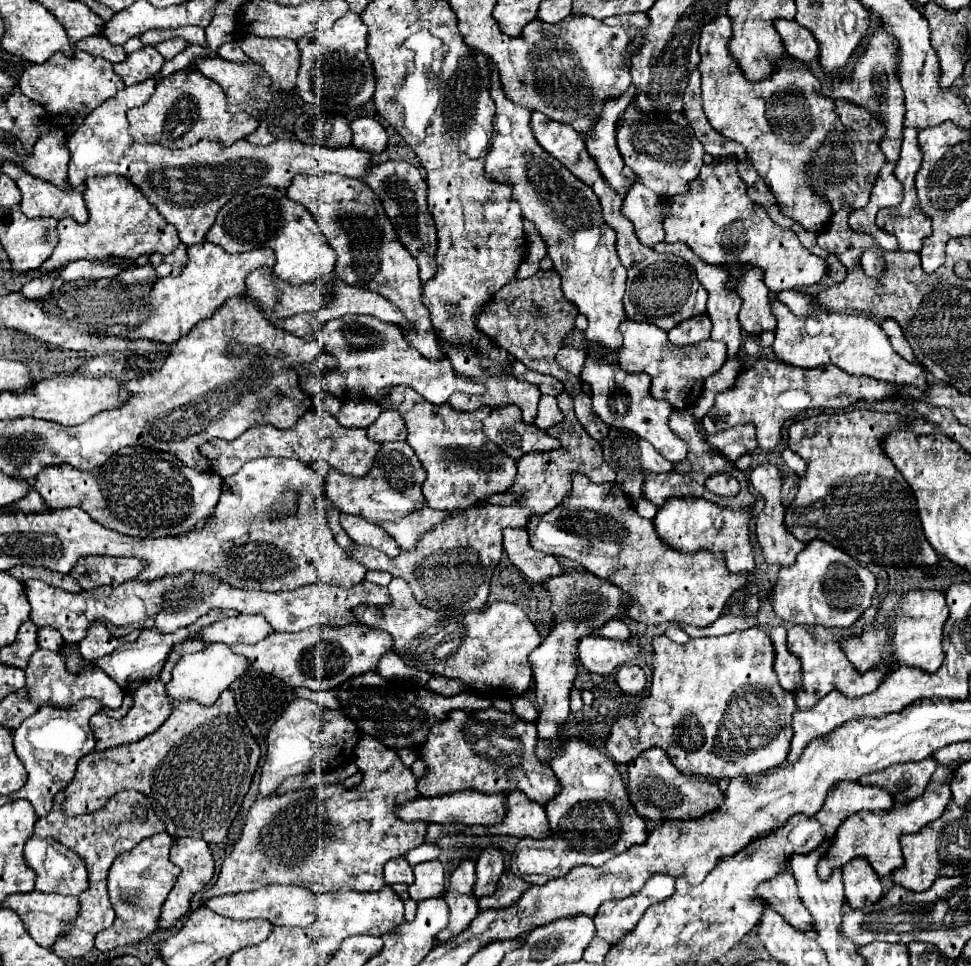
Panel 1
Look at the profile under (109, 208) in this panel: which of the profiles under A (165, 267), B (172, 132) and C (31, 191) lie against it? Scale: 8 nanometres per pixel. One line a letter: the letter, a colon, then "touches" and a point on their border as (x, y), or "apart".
A: touches (164, 253)
B: apart
C: touches (85, 204)

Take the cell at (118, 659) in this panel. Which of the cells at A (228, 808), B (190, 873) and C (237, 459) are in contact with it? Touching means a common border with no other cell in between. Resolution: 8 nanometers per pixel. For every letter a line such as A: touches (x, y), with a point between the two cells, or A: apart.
A: apart
B: apart
C: apart

